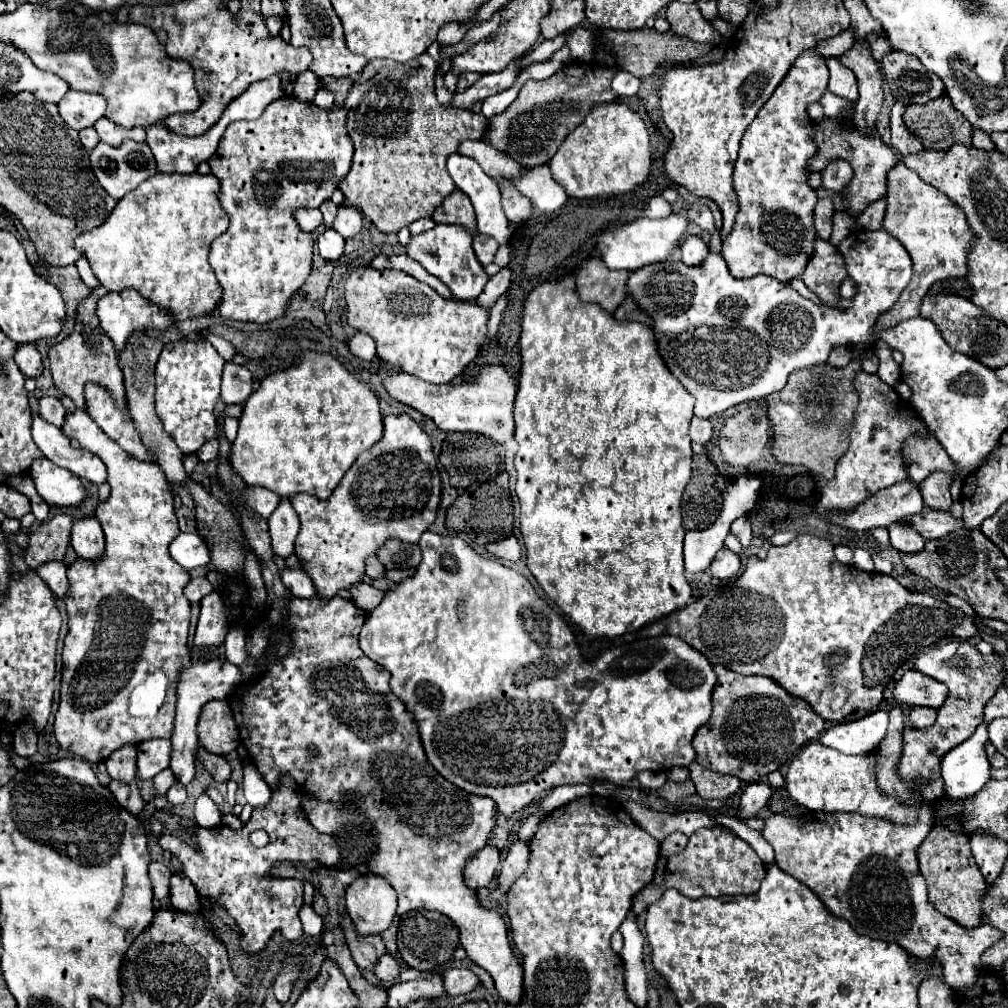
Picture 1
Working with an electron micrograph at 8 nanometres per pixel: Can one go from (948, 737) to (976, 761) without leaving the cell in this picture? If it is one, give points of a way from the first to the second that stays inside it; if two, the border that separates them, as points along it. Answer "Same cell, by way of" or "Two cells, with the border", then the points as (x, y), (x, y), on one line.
Two cells, with the border (943, 799), (943, 780), (939, 759), (947, 751), (952, 750), (954, 746), (958, 746), (958, 744), (971, 738), (977, 727), (983, 723)

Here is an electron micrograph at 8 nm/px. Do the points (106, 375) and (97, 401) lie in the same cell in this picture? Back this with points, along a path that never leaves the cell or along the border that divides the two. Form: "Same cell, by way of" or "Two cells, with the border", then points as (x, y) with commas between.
Two cells, with the border (86, 411), (85, 387), (89, 383), (106, 389), (112, 400), (114, 400), (114, 404), (120, 410), (127, 411)

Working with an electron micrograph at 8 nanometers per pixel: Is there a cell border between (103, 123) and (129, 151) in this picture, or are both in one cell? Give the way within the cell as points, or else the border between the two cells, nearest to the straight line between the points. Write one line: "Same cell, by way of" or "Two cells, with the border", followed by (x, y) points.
Two cells, with the border (101, 141), (105, 142), (106, 144), (110, 144), (110, 146), (122, 145), (122, 142), (124, 142), (124, 140), (129, 139), (135, 141), (145, 141)

